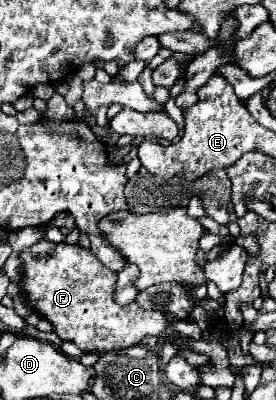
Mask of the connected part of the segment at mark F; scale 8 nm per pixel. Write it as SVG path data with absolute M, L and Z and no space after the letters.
M39 240L21 254L23 260L23 290L29 306L53 322L55 332L61 340L71 340L85 352L117 352L129 346L137 346L145 336L171 338L167 316L157 310L143 310L135 302L119 306L113 300L113 288L117 272L101 266L97 256L79 248L79 244L53 244Z

